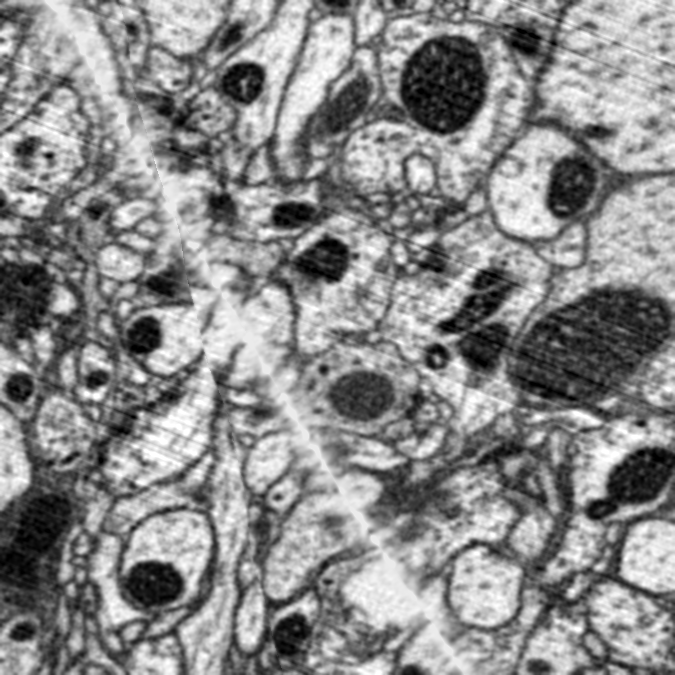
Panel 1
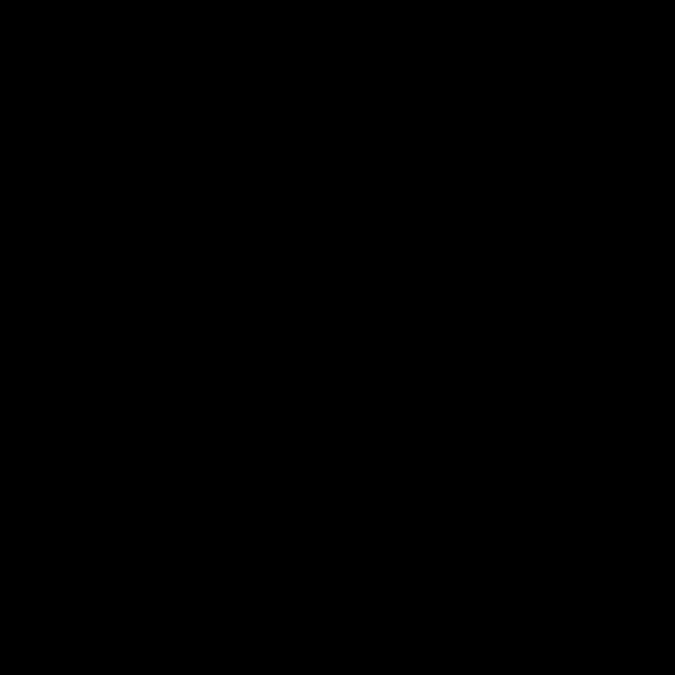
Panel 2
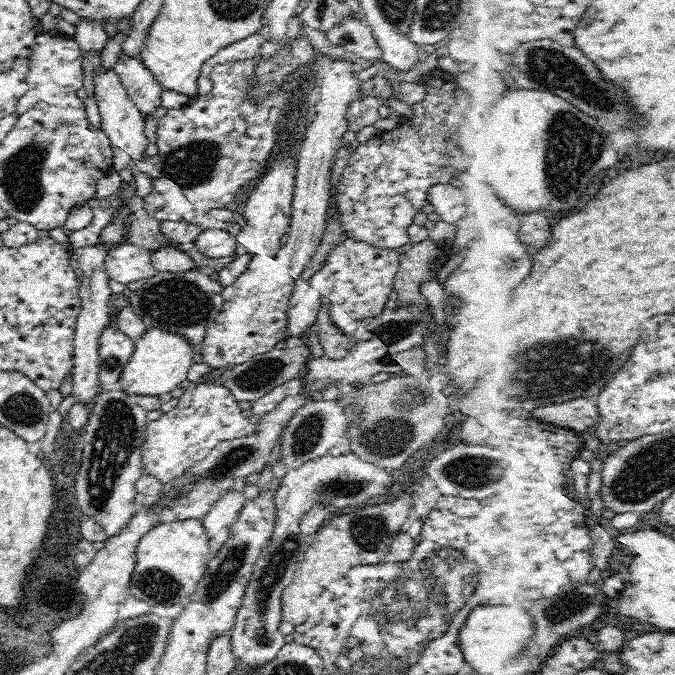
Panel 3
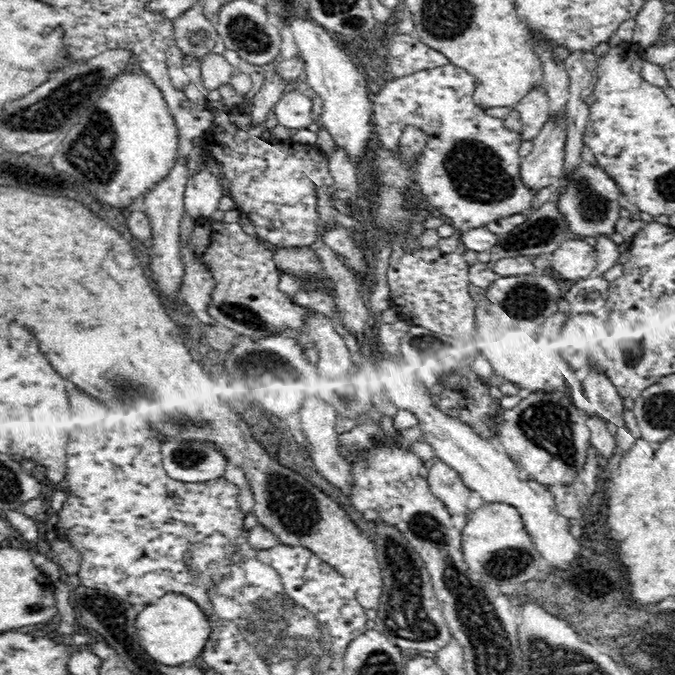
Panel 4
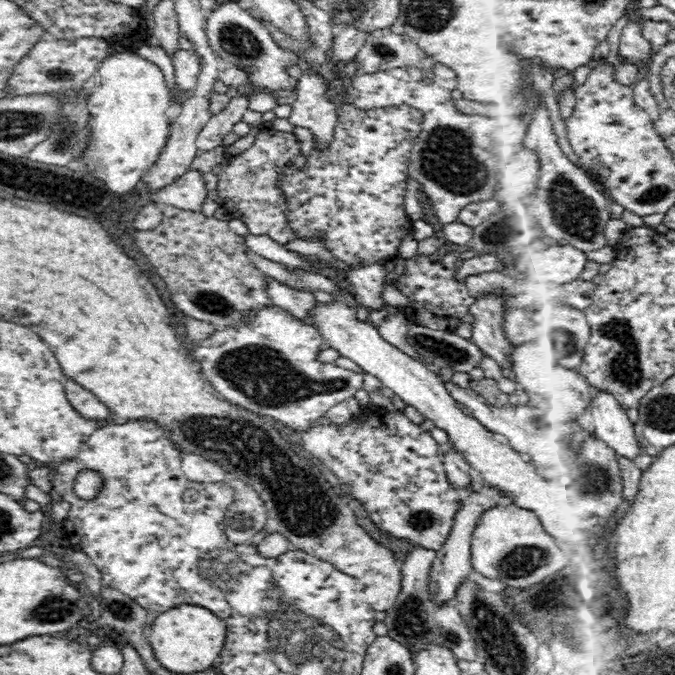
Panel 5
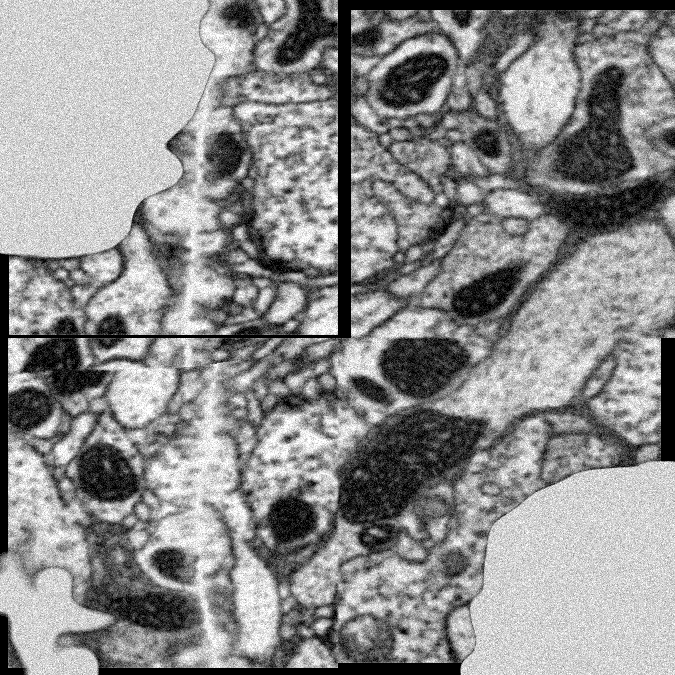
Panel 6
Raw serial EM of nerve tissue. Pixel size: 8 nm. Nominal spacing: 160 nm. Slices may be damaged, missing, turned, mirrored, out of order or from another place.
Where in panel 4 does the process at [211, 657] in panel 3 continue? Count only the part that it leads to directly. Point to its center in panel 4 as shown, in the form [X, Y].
[450, 658]

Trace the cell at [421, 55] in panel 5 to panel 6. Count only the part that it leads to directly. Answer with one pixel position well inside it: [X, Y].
[321, 13]

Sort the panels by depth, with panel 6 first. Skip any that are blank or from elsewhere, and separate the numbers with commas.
6, 5, 4, 3, 1

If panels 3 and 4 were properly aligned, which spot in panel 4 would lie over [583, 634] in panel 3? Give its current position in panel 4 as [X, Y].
[86, 627]

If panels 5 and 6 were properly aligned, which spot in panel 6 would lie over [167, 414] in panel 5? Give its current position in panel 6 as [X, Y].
[507, 402]

